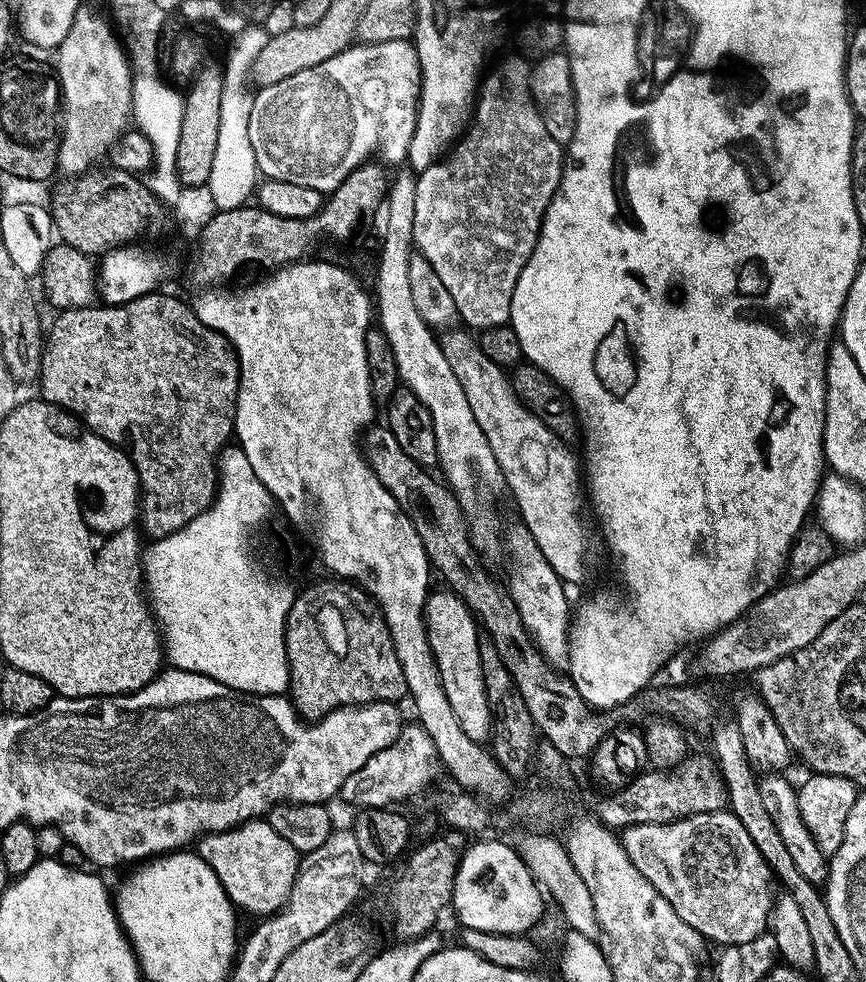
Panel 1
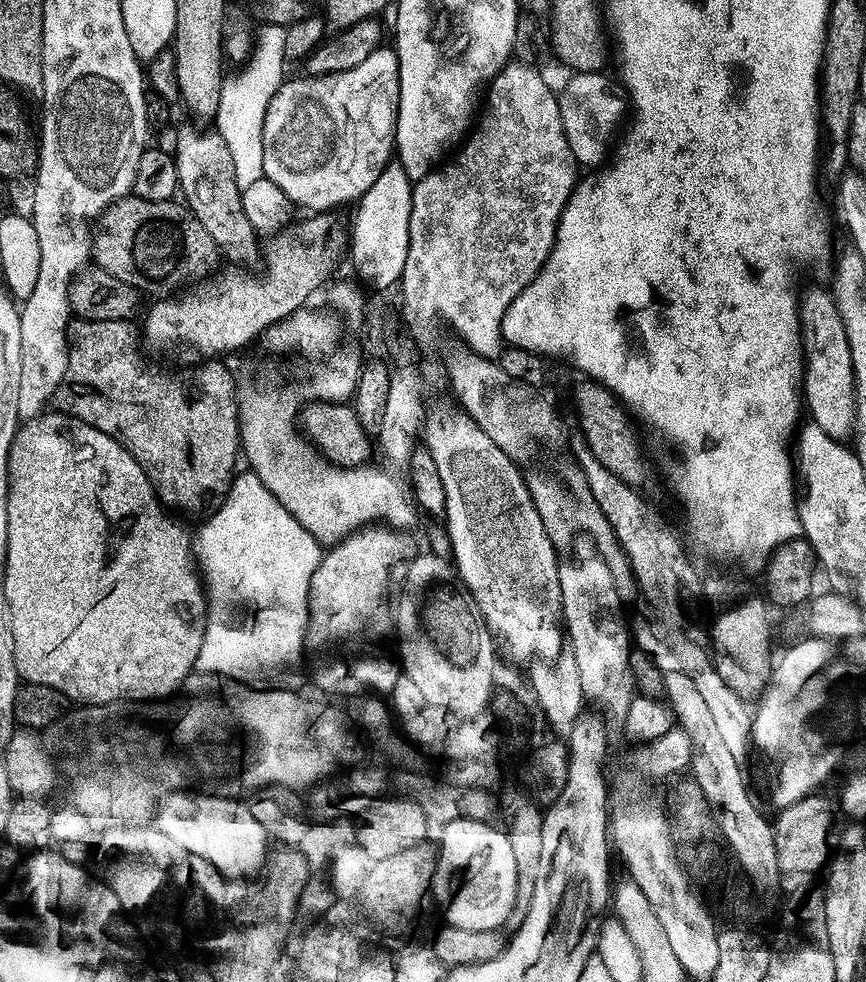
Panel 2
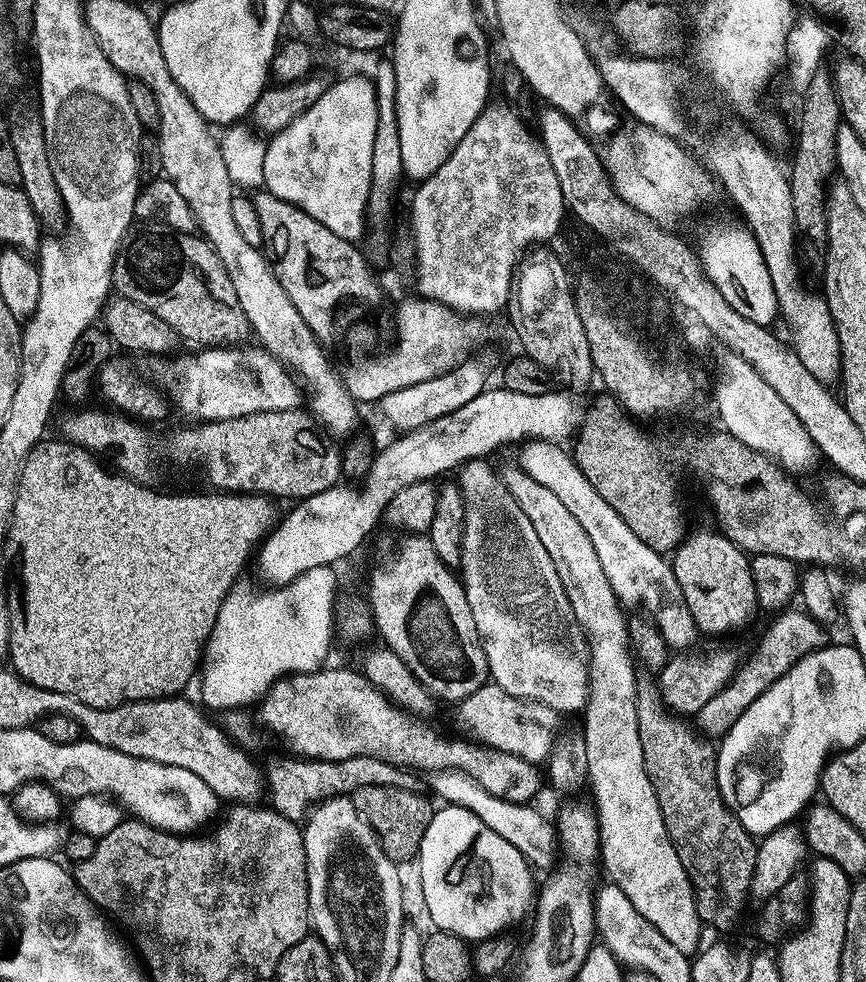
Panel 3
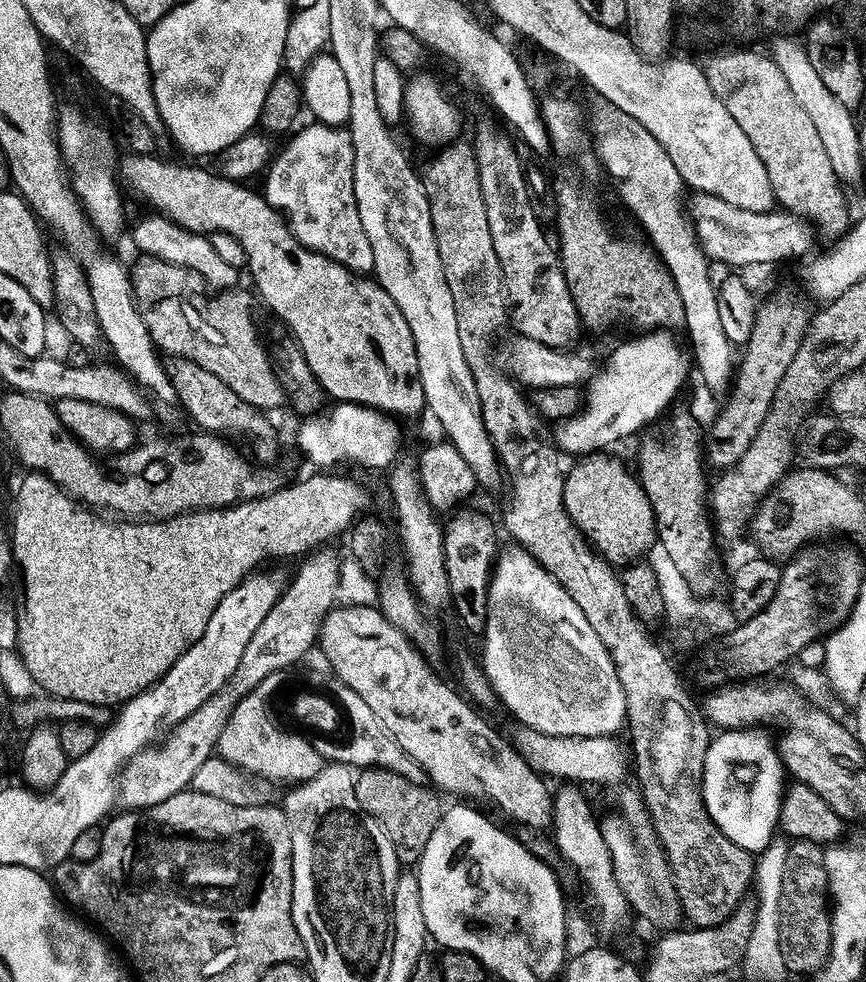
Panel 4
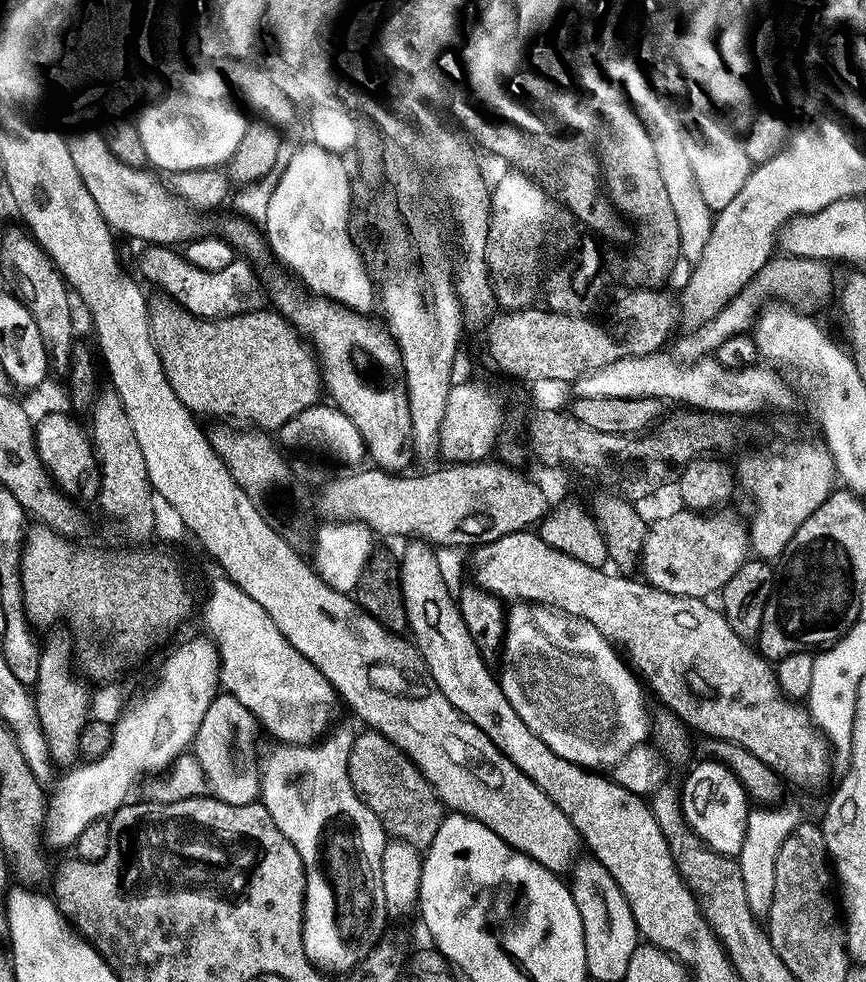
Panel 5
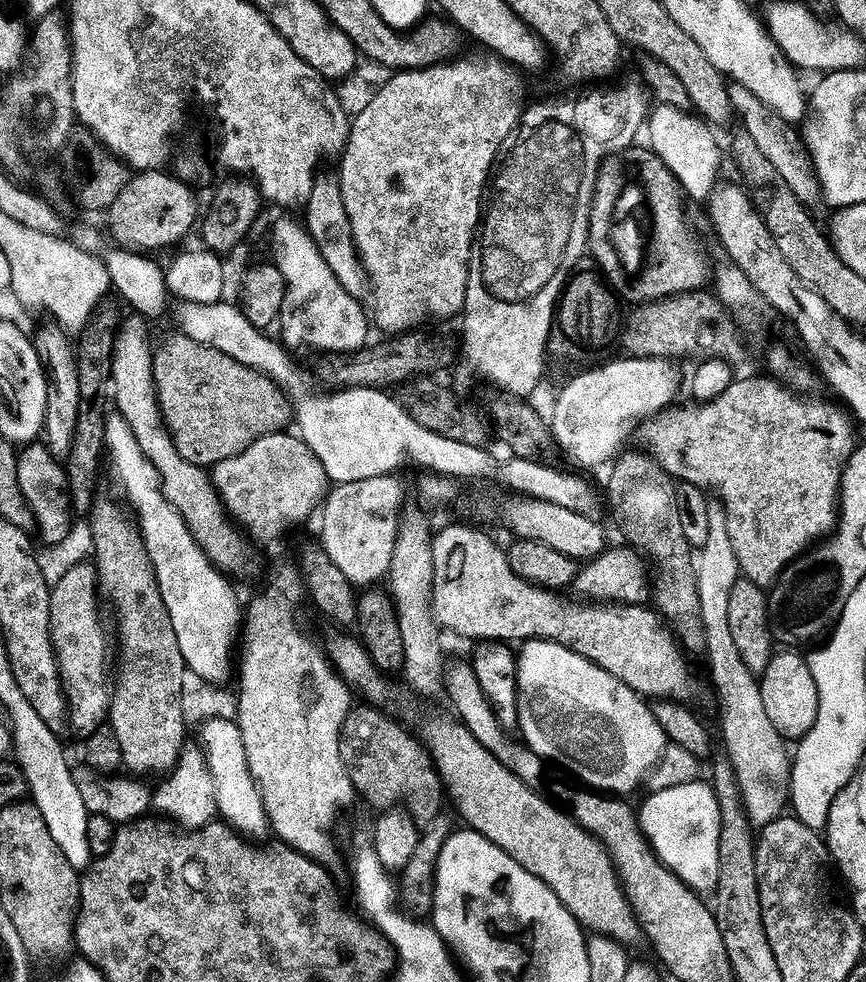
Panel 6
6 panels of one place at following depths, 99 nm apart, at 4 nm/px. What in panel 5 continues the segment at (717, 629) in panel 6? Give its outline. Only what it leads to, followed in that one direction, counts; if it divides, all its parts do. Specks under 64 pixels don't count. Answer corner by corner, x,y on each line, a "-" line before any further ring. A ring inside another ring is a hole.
758,806
749,811
747,822
744,825
743,844
740,847
739,856
736,858
739,868
742,870
747,904
750,906
751,912
758,918
765,917
769,912
770,901
774,894
774,867
777,862
778,850
781,849
785,838
796,829
803,819
796,806
768,807
772,806

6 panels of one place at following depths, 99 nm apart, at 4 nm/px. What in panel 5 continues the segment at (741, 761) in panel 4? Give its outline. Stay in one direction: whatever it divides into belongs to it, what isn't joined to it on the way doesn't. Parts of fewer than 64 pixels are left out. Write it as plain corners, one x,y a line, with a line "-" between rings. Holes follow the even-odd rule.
704,758
684,780
684,788
680,792
680,808
684,812
685,822
699,840
721,856
739,856
744,825
750,811
750,797
732,769
711,758

